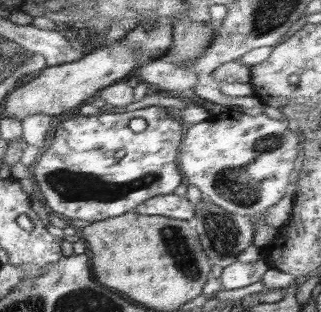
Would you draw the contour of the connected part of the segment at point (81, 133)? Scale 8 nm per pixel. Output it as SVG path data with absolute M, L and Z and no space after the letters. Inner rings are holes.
M146 107L123 113L103 111L91 116L74 112L71 118L60 122L47 149L40 151L32 163L33 175L45 198L47 210L67 221L82 219L91 223L130 213L156 196L172 195L180 185L187 185L178 160L185 134L185 123L165 107ZM134 117L141 117L147 122L145 130L134 133L130 129L130 121Z

